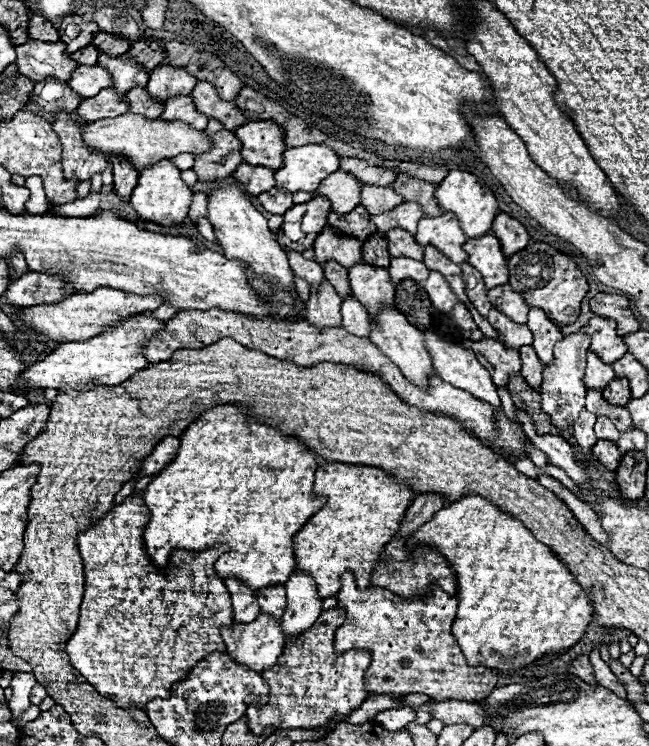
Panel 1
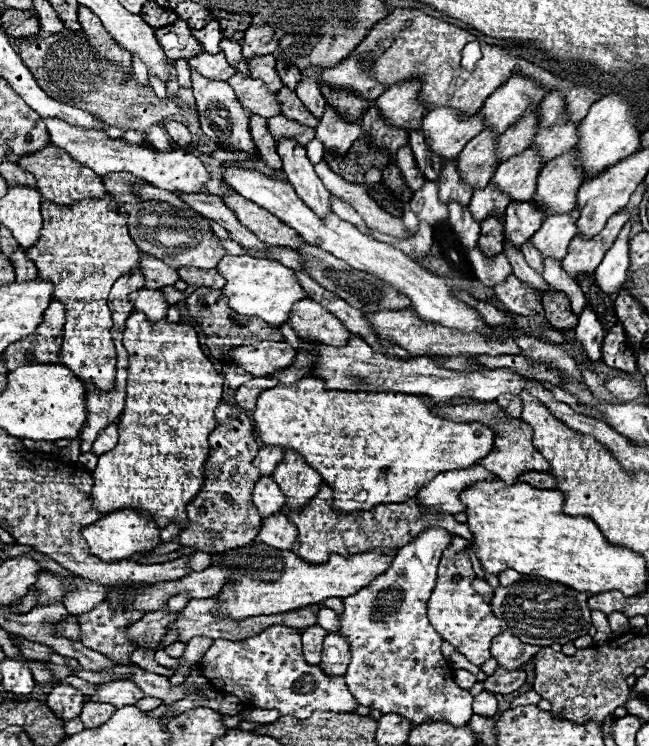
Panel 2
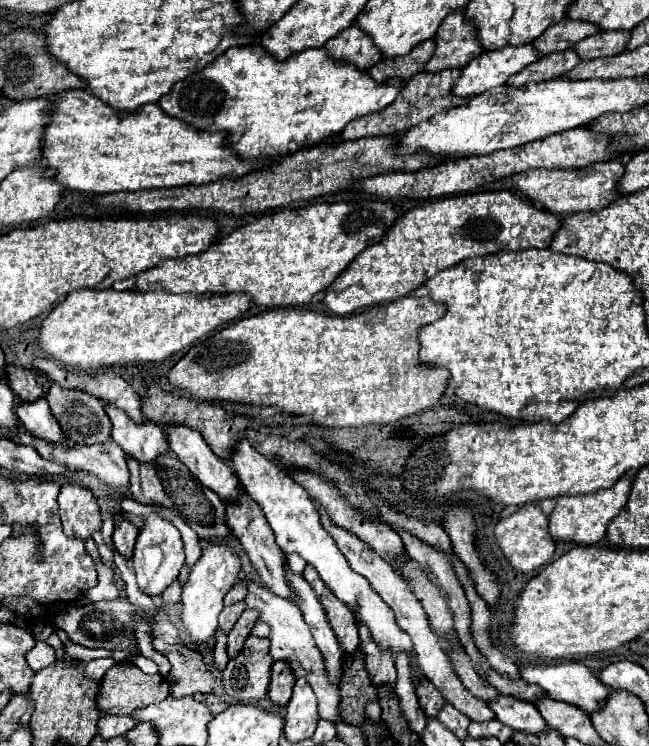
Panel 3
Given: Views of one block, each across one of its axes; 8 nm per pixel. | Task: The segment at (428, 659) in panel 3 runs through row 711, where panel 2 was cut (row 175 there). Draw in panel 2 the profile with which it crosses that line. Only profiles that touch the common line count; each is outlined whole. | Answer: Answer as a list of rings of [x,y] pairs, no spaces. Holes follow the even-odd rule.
[[[484,130],[472,138],[456,158],[460,178],[474,190],[484,188],[496,172],[496,140],[496,134]]]

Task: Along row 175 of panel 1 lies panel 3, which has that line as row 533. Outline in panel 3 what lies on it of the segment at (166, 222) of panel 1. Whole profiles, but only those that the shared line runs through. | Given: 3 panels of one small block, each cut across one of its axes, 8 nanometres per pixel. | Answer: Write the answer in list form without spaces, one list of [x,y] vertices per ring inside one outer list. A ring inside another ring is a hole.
[[[156,514],[146,516],[146,524],[136,538],[132,562],[138,578],[138,588],[148,596],[162,596],[164,590],[178,578],[178,572],[184,566],[184,548],[178,528]]]

